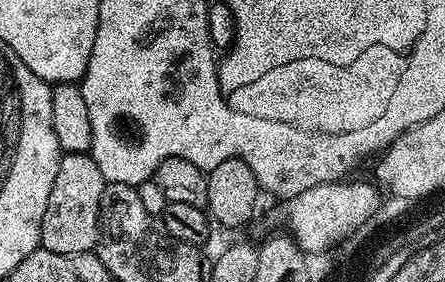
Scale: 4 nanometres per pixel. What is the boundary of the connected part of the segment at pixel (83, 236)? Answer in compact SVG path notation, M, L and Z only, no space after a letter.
M69 152L59 157L57 178L53 178L53 190L49 190L49 206L41 222L39 242L53 254L81 254L94 252L99 241L99 207L104 178L97 170L97 162L86 152Z

